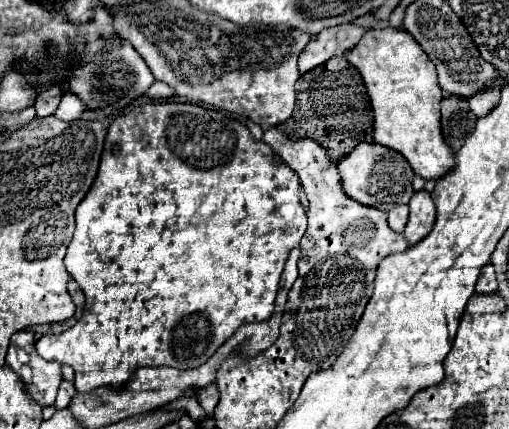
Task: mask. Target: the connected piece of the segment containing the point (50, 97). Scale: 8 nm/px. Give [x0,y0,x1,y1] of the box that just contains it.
[35,87,65,117]

